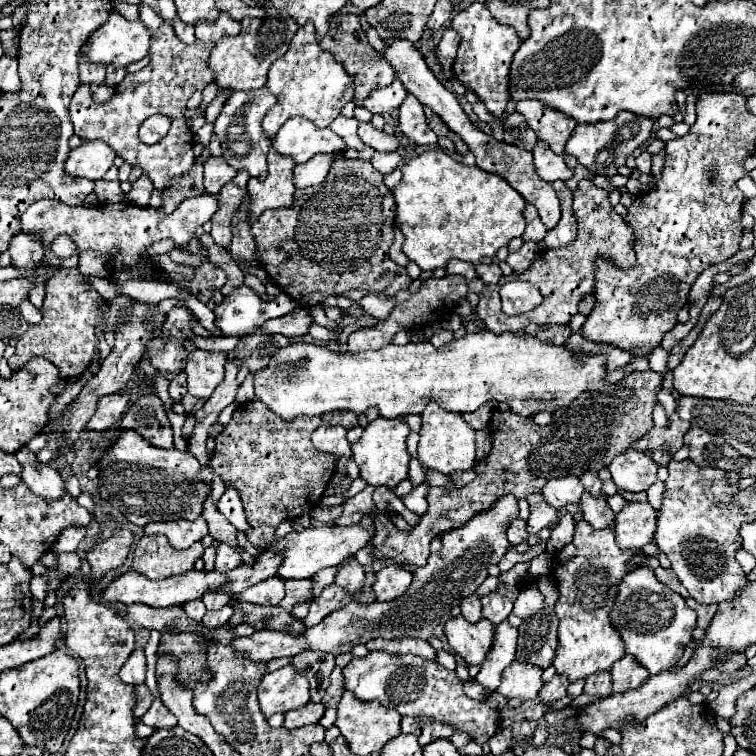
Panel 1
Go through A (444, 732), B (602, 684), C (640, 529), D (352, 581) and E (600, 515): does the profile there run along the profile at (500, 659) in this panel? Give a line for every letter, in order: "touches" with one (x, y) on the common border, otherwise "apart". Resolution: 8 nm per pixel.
A: apart
B: apart
C: apart
D: apart
E: apart

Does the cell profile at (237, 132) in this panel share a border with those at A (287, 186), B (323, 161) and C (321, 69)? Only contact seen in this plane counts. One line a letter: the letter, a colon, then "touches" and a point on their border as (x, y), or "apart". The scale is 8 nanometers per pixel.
A: touches (267, 167)
B: apart
C: touches (267, 112)

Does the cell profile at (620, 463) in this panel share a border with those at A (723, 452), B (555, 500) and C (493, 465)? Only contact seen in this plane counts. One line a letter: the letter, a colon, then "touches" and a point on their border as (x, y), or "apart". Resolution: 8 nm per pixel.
A: apart
B: apart
C: touches (617, 454)

